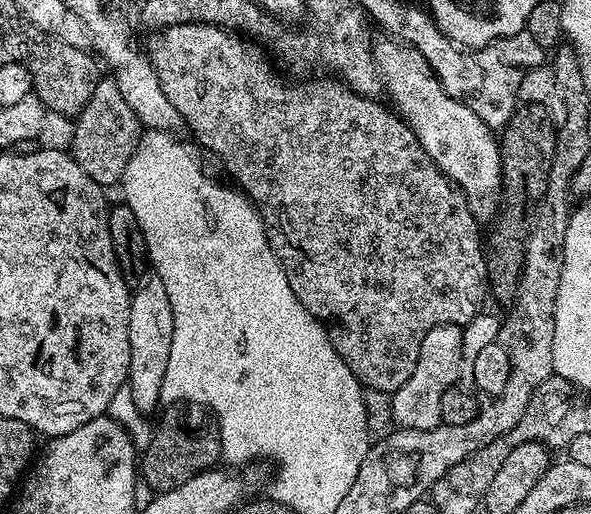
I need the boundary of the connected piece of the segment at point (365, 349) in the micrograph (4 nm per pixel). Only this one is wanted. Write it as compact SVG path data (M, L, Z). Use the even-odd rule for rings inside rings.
M172 24L150 36L153 37L149 40L147 55L153 63L163 94L167 94L171 106L175 106L175 110L179 110L185 119L185 128L193 131L194 138L225 163L226 170L237 179L236 187L253 201L271 242L271 250L283 266L291 290L295 290L295 298L299 298L305 309L324 326L331 346L366 389L374 388L386 394L397 392L399 386L411 378L415 362L419 362L419 346L427 330L440 324L469 324L482 311L481 299L487 296L489 266L487 252L483 247L483 232L481 236L477 229L480 228L479 221L471 214L461 189L438 170L435 162L423 150L419 138L415 138L400 116L384 103L376 104L376 99L360 96L340 79L313 80L310 84L284 84L273 73L264 54L252 44L252 39L242 38L236 31L221 28L218 24Z

